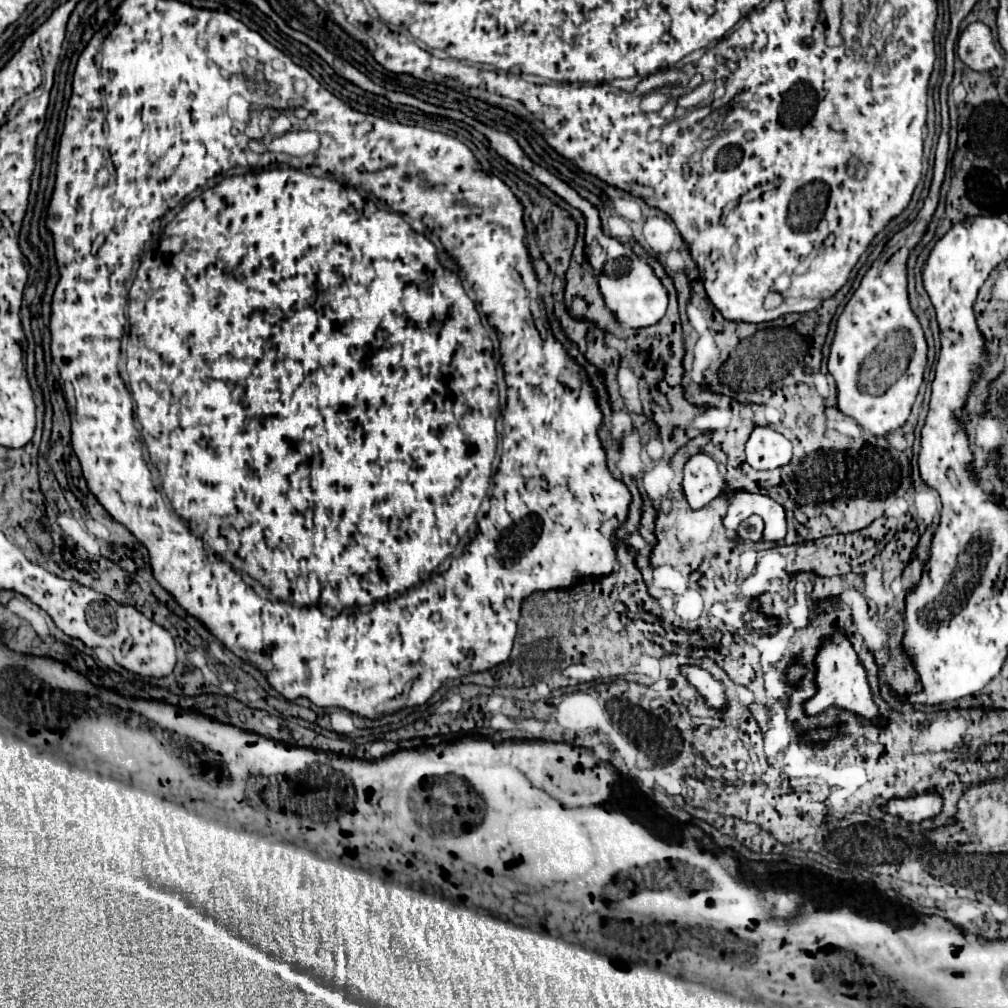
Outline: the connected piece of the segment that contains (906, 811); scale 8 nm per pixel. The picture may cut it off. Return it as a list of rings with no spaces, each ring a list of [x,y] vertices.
[[[932,790],[932,792],[922,792],[916,796],[908,798],[890,798],[888,804],[880,806],[882,812],[898,816],[910,824],[920,824],[922,820],[932,820],[942,812],[944,798]]]

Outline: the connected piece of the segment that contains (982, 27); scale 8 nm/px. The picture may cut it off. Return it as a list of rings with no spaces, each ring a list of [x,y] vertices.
[[[982,22],[970,24],[960,34],[958,58],[966,66],[970,66],[972,70],[988,72],[992,76],[1002,74],[1002,68],[1004,68],[1004,58],[996,50],[996,44],[994,44],[994,38],[992,38],[992,30],[986,24],[982,24]]]

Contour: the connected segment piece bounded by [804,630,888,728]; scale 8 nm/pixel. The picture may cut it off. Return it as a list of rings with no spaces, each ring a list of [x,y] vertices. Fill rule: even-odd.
[[[838,630],[836,636],[842,636],[842,642],[834,642],[834,638],[828,638],[818,648],[818,654],[814,658],[814,666],[816,666],[816,674],[814,674],[816,694],[804,702],[804,714],[806,716],[818,716],[824,710],[828,710],[830,706],[836,706],[838,710],[848,710],[848,712],[860,716],[864,722],[870,722],[876,728],[888,726],[888,720],[882,718],[880,708],[872,700],[866,668],[858,660],[858,654],[856,654],[852,642],[848,640],[848,636],[842,630]]]

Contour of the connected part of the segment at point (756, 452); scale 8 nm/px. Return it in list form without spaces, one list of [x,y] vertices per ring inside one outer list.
[[[756,428],[746,444],[746,458],[754,470],[774,470],[790,462],[792,444],[772,428]]]

